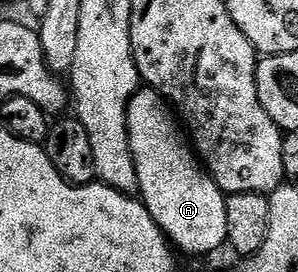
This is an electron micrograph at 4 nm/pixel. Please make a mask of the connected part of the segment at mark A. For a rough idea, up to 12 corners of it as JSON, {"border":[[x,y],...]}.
{"border":[[139,88],[127,128],[145,203],[170,243],[213,254],[227,195],[174,107]]}

